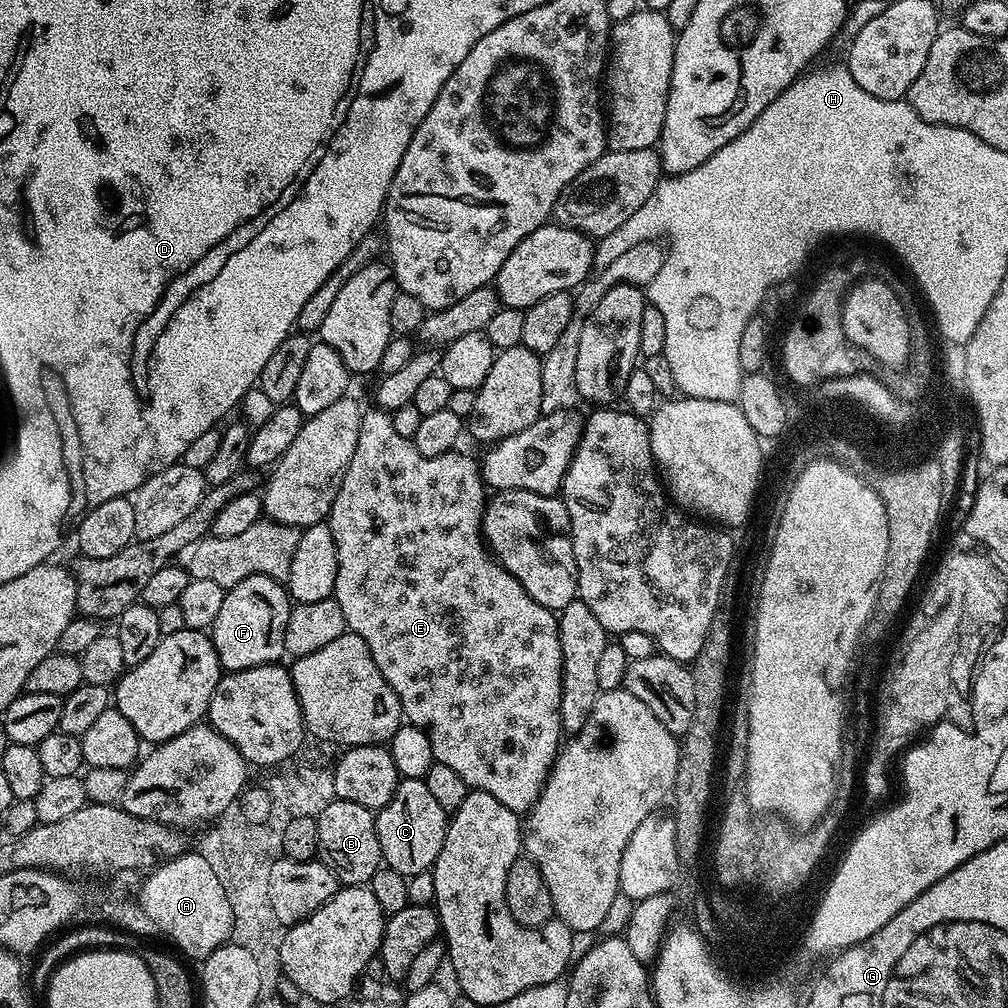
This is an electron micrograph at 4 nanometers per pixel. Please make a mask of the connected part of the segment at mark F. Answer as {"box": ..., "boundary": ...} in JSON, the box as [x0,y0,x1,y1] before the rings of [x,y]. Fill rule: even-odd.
{"box":[210,574,292,673],"boundary":[[[266,574],[242,578],[242,582],[227,589],[218,609],[218,618],[214,618],[210,629],[221,669],[229,673],[277,663],[285,655],[286,622],[290,618],[292,605],[287,587]]]}

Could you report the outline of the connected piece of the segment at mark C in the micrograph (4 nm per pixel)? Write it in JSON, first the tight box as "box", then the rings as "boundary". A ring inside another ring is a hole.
{"box":[375,779,449,877],"boundary":[[[401,779],[394,790],[394,798],[375,813],[378,846],[383,863],[410,877],[429,871],[442,850],[442,842],[448,833],[449,813],[426,790],[423,780]]]}

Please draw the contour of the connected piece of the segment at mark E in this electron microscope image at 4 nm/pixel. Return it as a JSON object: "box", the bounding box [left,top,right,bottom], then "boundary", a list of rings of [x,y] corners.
{"box":[326,407,565,814],"boundary":[[[369,407],[362,418],[362,426],[358,434],[358,446],[354,446],[354,458],[350,458],[350,466],[346,466],[346,474],[342,478],[342,486],[338,486],[338,494],[332,503],[332,509],[326,523],[334,534],[334,546],[338,550],[338,574],[334,598],[338,606],[342,606],[342,618],[348,623],[347,631],[353,632],[370,650],[382,678],[398,694],[400,711],[403,719],[415,728],[421,728],[430,738],[430,746],[434,750],[434,761],[442,766],[450,766],[468,784],[469,789],[477,792],[489,792],[502,802],[511,812],[527,814],[538,802],[544,784],[548,781],[548,773],[552,763],[560,753],[562,739],[565,735],[564,723],[560,707],[562,706],[562,642],[558,634],[560,625],[557,613],[553,609],[534,602],[514,578],[495,559],[485,541],[482,539],[484,526],[484,505],[486,503],[486,485],[482,468],[460,450],[446,454],[438,454],[438,458],[426,458],[418,454],[411,440],[402,438],[392,425],[392,413],[382,408]]]}

